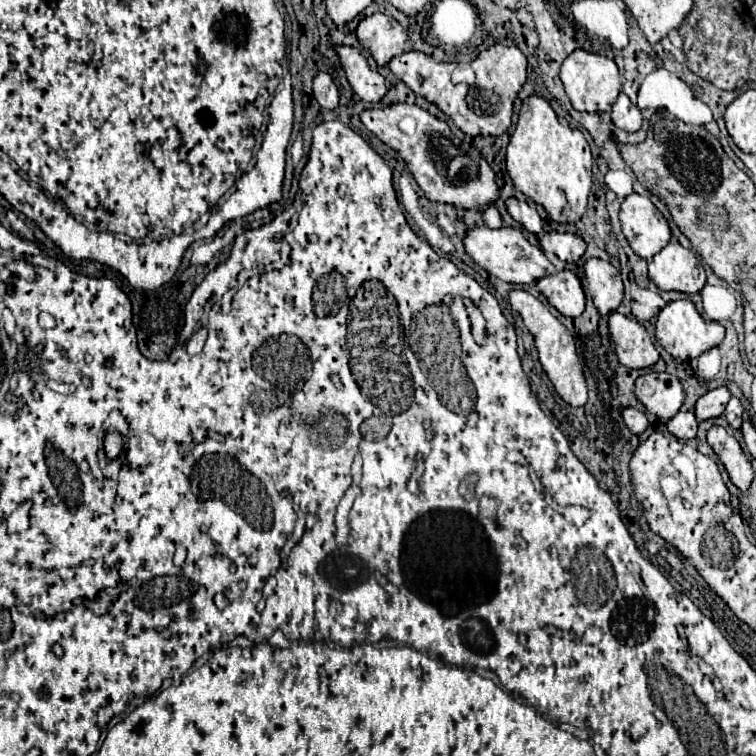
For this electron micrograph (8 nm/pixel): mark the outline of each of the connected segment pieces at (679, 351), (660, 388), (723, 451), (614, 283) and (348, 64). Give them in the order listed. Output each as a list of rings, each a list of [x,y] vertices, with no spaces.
[[[684,299],[684,301],[670,301],[656,317],[656,341],[660,347],[664,347],[674,359],[694,359],[712,347],[720,345],[724,341],[724,327],[716,321],[704,321],[700,313],[696,311],[694,303]]]
[[[646,373],[634,383],[636,399],[660,421],[668,421],[678,413],[684,403],[684,391],[676,375],[670,373]]]
[[[712,425],[708,431],[708,443],[718,455],[720,463],[726,467],[726,473],[730,475],[730,481],[740,489],[746,491],[752,483],[752,467],[748,457],[744,455],[740,443],[724,429],[718,425]]]
[[[586,259],[584,275],[588,289],[592,293],[592,301],[602,315],[612,313],[624,297],[624,285],[620,279],[620,271],[602,259]]]
[[[334,43],[332,47],[340,57],[342,69],[346,73],[352,91],[366,103],[378,103],[386,93],[384,77],[368,67],[364,55],[356,47],[338,45],[338,43]]]

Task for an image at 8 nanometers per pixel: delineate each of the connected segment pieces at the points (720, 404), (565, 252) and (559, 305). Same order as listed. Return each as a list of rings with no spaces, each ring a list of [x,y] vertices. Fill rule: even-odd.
[[[718,387],[718,389],[712,389],[712,391],[704,393],[696,401],[696,407],[694,407],[696,419],[698,421],[706,421],[706,419],[712,419],[712,417],[722,415],[728,399],[730,399],[730,391],[726,387]]]
[[[558,231],[540,233],[538,241],[544,251],[554,253],[560,257],[560,261],[568,261],[568,263],[578,261],[586,251],[584,239],[574,233],[558,233]]]
[[[562,269],[562,271],[556,271],[554,275],[540,277],[536,285],[540,293],[548,299],[548,303],[556,307],[562,315],[566,317],[582,315],[584,303],[586,303],[584,289],[580,279],[570,269]]]

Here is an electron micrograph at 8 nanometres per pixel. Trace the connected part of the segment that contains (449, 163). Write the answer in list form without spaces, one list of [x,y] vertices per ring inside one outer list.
[[[404,103],[364,109],[360,113],[360,121],[384,145],[400,153],[406,167],[414,175],[418,187],[424,191],[424,195],[430,201],[450,203],[460,209],[482,211],[484,223],[488,227],[492,229],[502,227],[502,217],[494,207],[494,201],[498,199],[498,185],[494,171],[490,169],[486,159],[480,155],[480,151],[474,145],[458,141],[456,135],[452,135],[446,121],[432,117],[426,109]]]

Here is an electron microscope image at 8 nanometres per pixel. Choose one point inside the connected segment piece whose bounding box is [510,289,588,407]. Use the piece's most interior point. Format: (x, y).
(555, 344)

